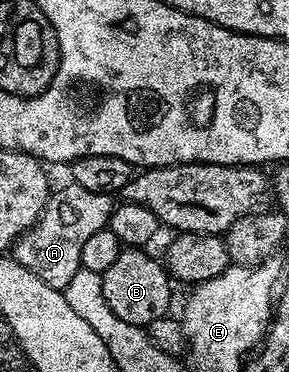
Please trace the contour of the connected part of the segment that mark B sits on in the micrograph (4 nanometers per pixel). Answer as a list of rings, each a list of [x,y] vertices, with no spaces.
[[[126,248],[108,266],[108,270],[101,273],[105,301],[112,308],[117,317],[125,322],[148,326],[156,322],[156,318],[167,315],[170,308],[170,284],[172,277],[163,261],[149,256],[142,248]]]

